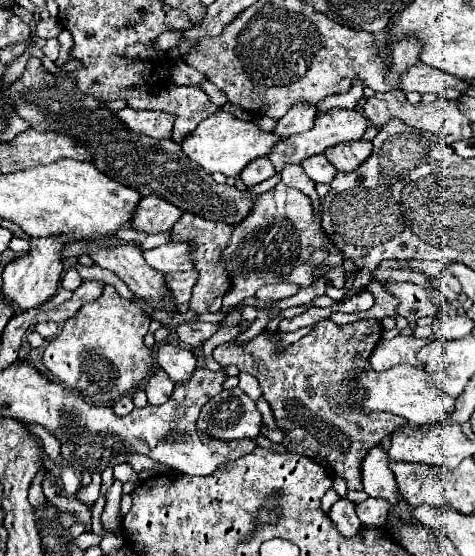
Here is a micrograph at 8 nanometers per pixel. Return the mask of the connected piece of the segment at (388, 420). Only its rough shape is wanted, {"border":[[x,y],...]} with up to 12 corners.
{"border":[[379,319],[319,321],[213,359],[257,377],[283,447],[361,491],[371,447],[407,419],[349,413]]}

